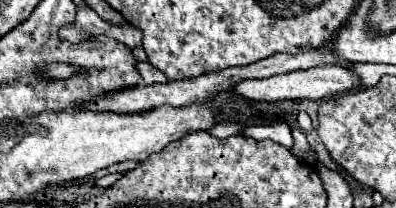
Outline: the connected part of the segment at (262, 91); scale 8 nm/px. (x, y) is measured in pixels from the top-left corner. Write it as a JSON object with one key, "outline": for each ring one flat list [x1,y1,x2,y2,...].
{"outline":[[314,67,312,71,292,71,288,75,276,75,258,81,242,81,232,87,234,93,252,101,282,101,282,99,324,99,352,89,362,89,358,77,344,67]]}

